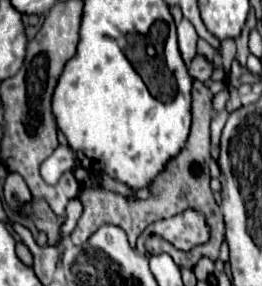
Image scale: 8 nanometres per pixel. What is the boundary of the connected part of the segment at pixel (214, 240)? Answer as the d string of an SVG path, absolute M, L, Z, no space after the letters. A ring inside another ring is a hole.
M194 80L192 84L192 130L190 130L190 138L186 142L186 146L182 148L182 152L172 158L164 172L154 180L154 188L152 188L152 196L148 200L134 200L128 202L124 200L124 196L104 190L104 188L86 188L80 194L80 200L84 204L84 212L74 228L74 232L70 234L74 244L82 244L86 238L90 238L90 232L96 232L102 224L118 224L126 234L132 246L136 246L136 238L142 234L142 230L150 224L156 222L160 218L170 218L174 214L184 212L186 208L194 208L194 210L206 210L206 220L210 224L210 242L196 246L192 250L174 250L174 262L178 266L184 268L192 268L202 256L210 256L212 260L218 258L218 250L222 244L222 234L224 234L224 220L222 220L222 212L212 196L210 190L210 172L208 172L208 162L210 162L210 120L212 120L212 94L208 90L208 86L200 80Z

